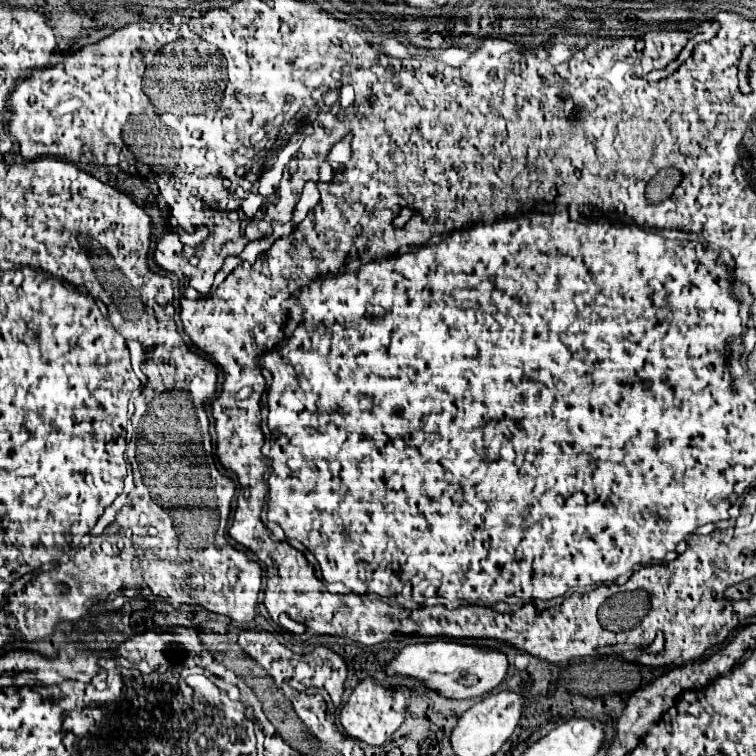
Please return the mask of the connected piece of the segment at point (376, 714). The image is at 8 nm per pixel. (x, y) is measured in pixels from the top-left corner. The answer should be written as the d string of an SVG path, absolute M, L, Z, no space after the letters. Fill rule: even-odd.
M368 676L368 678L358 682L358 686L350 694L348 702L340 710L340 722L342 722L342 726L344 726L344 730L350 738L364 740L368 744L380 746L380 744L384 744L384 740L392 732L396 732L400 728L400 724L404 722L404 712L394 710L394 692L392 692L392 688L378 684L372 676Z

